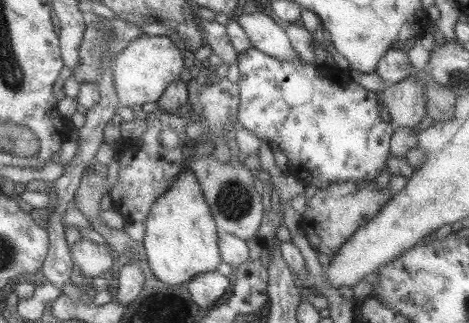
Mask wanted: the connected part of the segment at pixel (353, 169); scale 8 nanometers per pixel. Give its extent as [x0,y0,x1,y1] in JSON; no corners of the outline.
[236,48,394,189]

